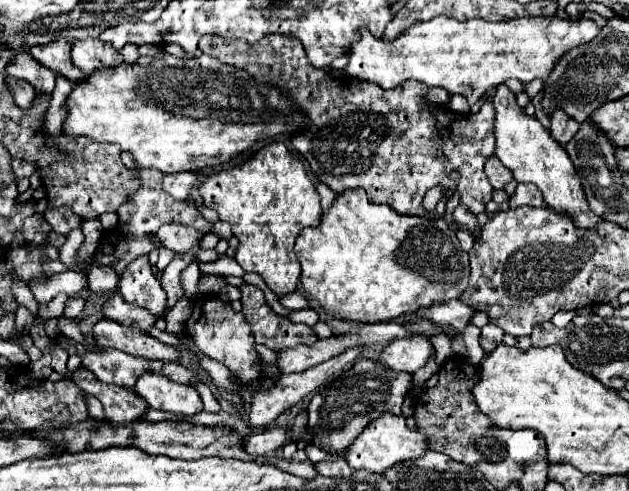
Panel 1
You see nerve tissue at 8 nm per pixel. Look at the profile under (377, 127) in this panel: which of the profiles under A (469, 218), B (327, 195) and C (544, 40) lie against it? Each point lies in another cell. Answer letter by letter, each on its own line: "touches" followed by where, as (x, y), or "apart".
A: touches (468, 208)
B: touches (329, 187)
C: touches (386, 88)

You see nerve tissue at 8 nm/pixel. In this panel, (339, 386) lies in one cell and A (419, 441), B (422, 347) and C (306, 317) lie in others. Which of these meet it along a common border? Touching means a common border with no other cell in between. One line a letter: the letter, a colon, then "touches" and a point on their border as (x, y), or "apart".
A: touches (371, 423)
B: touches (392, 368)
C: apart

